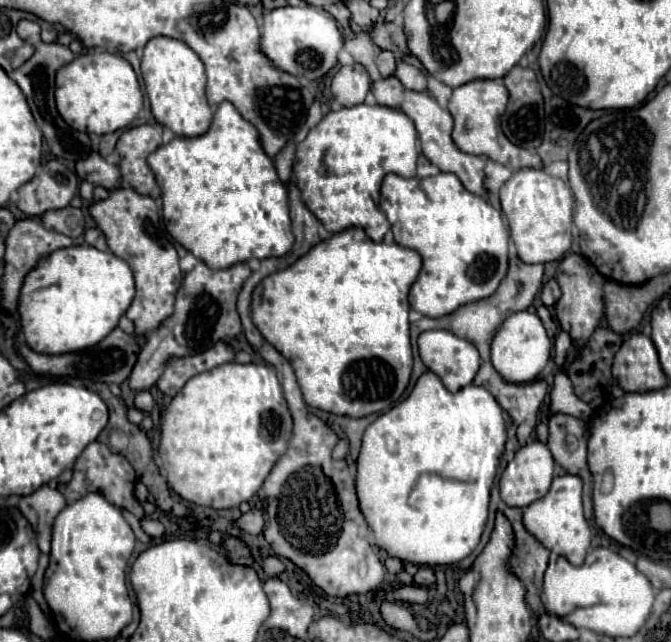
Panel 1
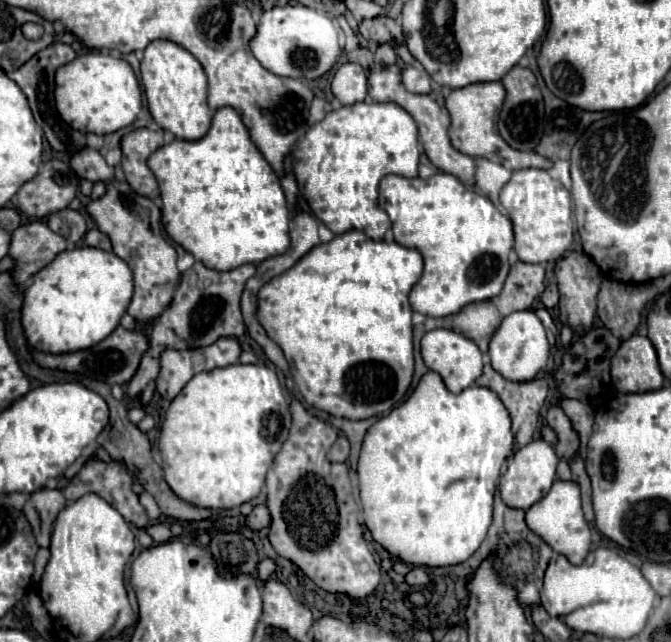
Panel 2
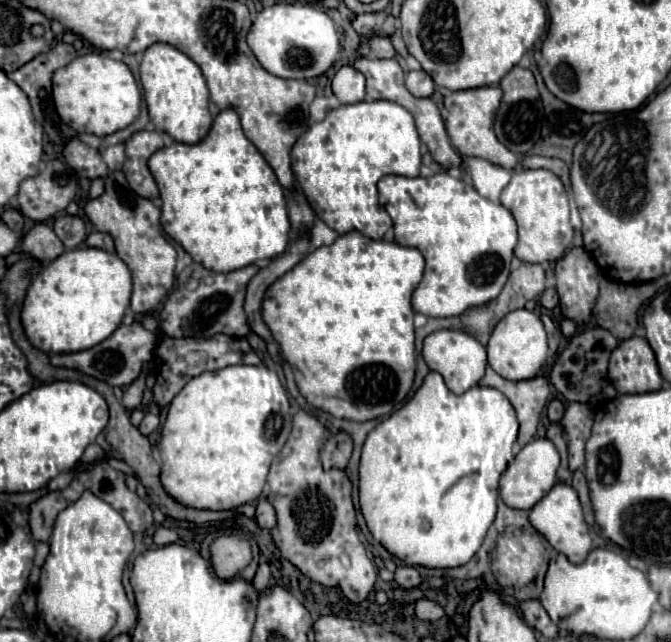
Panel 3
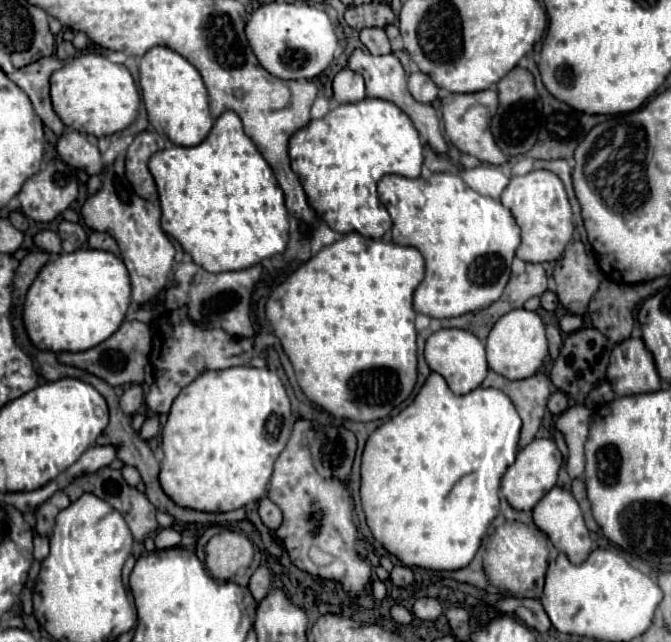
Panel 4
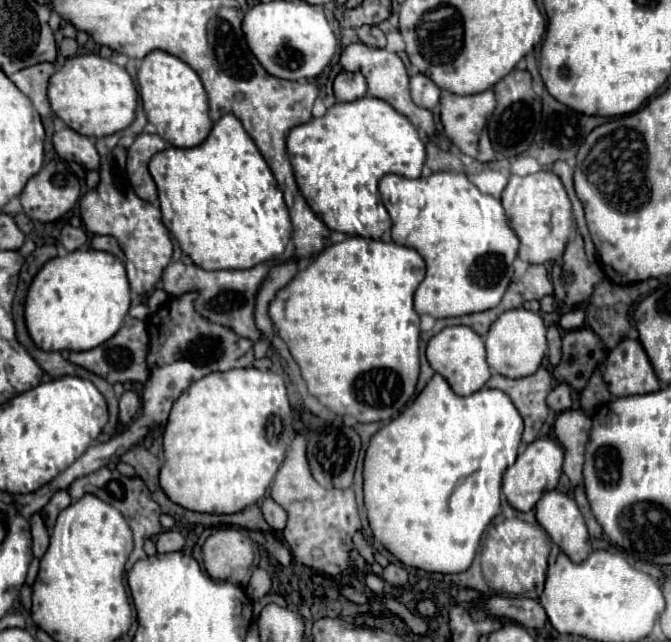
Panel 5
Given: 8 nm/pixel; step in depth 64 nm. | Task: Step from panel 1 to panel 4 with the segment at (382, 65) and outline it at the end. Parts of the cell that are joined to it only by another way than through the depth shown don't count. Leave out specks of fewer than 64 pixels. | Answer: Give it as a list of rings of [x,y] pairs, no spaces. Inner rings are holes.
[[[362,28],[360,42],[364,42],[364,46],[372,54],[388,54],[390,52],[390,40],[382,28]]]

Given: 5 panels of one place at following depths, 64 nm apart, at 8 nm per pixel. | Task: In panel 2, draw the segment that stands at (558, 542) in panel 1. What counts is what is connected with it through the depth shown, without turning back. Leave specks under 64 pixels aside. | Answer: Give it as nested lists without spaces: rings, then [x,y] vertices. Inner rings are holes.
[[[556,480],[550,492],[538,500],[532,508],[526,510],[526,524],[532,532],[536,532],[550,548],[558,554],[564,554],[572,564],[582,564],[584,556],[590,550],[590,528],[584,520],[582,506],[580,506],[580,488],[574,482]]]

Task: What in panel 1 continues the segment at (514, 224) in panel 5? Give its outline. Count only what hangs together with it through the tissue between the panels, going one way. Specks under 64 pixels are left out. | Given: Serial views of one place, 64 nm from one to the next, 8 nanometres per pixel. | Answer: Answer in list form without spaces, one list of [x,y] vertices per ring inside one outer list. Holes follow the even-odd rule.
[[[522,168],[518,172],[512,174],[512,178],[500,188],[500,204],[504,214],[508,216],[508,224],[510,224],[510,236],[512,242],[516,244],[518,250],[518,258],[522,262],[528,264],[546,264],[546,262],[554,262],[560,260],[570,244],[572,244],[572,190],[566,182],[562,182],[560,178],[552,178],[548,176],[544,170],[538,168]]]

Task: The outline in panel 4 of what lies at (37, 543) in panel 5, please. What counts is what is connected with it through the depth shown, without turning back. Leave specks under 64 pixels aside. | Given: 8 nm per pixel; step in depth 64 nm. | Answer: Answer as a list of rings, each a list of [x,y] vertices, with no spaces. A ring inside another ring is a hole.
[[[38,532],[34,534],[34,558],[44,560],[48,556],[48,538],[40,536]]]

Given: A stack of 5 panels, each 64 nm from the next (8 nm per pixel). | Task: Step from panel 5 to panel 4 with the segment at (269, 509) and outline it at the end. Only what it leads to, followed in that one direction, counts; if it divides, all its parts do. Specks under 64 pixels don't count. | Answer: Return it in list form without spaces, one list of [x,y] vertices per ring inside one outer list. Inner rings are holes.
[[[262,498],[260,506],[258,506],[258,514],[260,514],[260,520],[274,532],[276,528],[280,528],[282,524],[282,512],[280,508],[276,508],[276,504],[270,500],[270,498]]]

